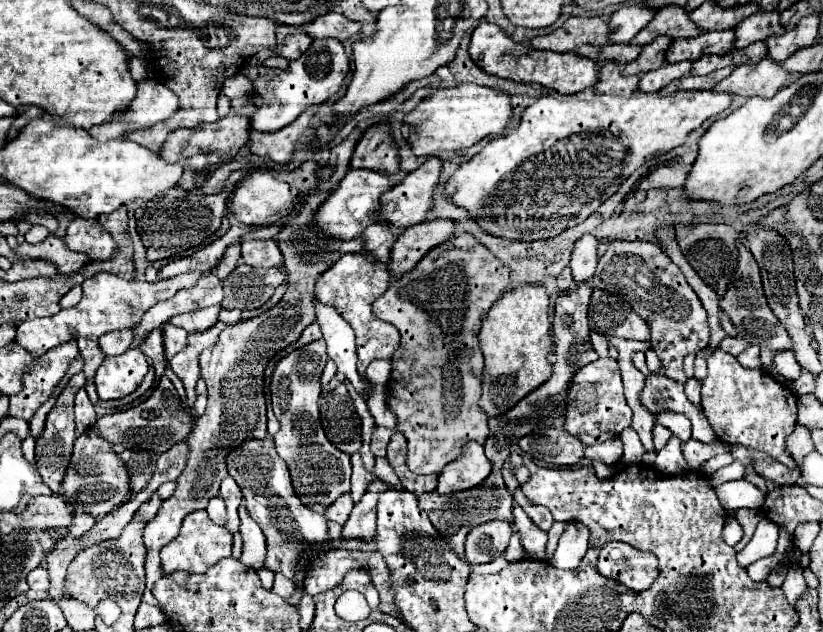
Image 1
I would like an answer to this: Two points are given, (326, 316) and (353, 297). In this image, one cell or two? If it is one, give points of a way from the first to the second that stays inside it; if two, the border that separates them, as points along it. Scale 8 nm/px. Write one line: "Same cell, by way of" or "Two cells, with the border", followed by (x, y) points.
Two cells, with the border (317, 302), (334, 307), (352, 326), (355, 332), (357, 370), (360, 377), (366, 381)

